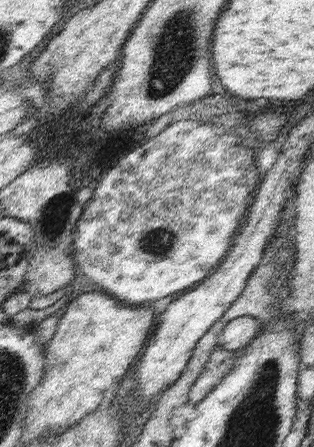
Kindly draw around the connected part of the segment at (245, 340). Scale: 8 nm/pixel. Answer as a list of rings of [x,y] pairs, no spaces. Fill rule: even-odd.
[[[246,315],[234,318],[224,325],[219,336],[219,346],[224,350],[236,351],[245,348],[260,331],[260,320],[254,316]]]

